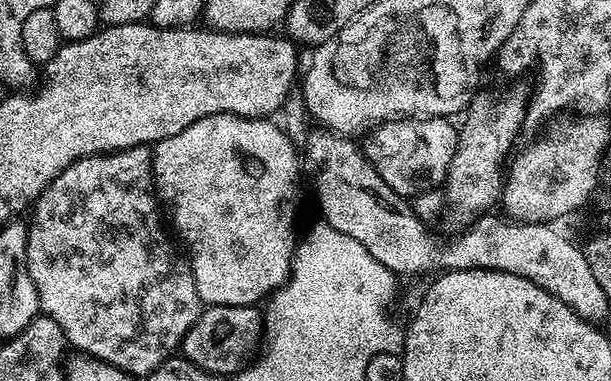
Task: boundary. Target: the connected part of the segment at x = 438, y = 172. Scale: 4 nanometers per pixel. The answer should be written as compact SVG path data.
M401 117L375 124L363 136L362 150L374 169L378 169L378 177L382 177L394 193L413 197L443 184L450 161L454 161L457 138L458 127L451 118Z

